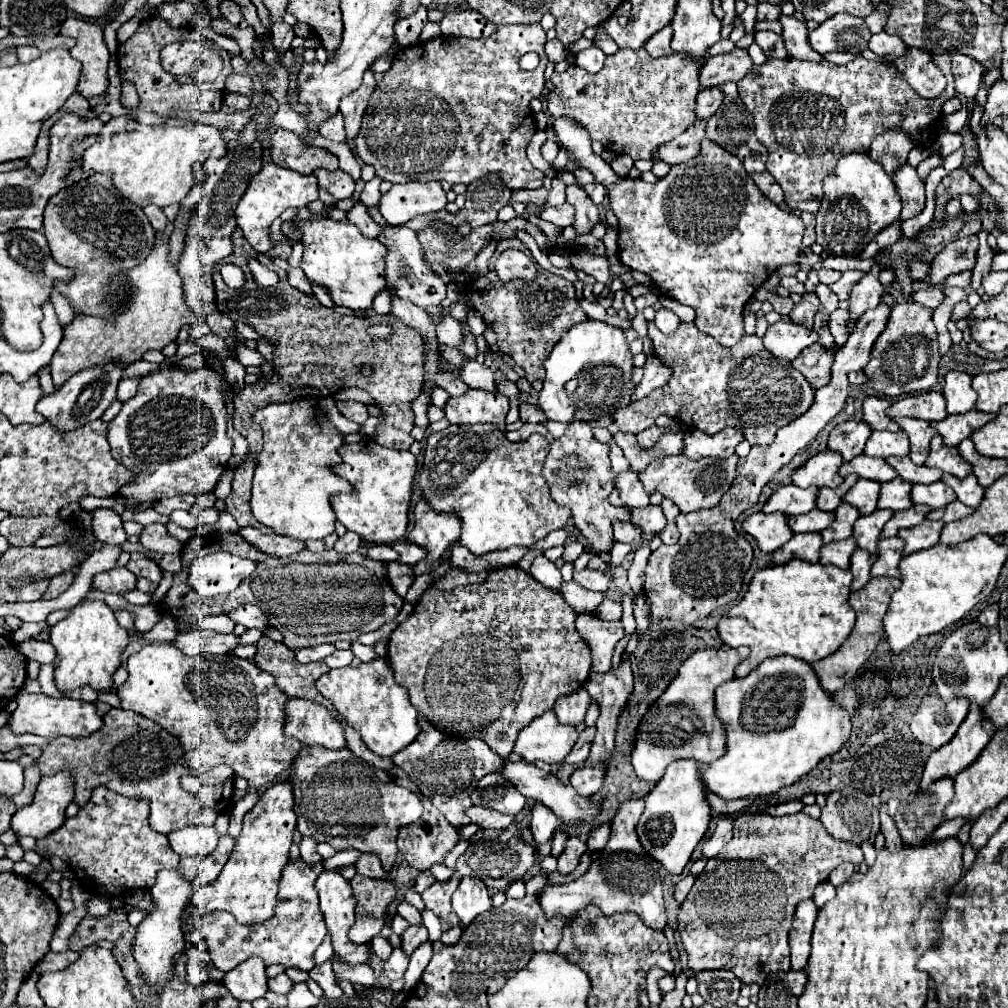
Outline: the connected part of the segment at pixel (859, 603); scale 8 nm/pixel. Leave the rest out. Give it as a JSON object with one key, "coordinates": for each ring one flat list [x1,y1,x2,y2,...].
{"coordinates":[[874,577,868,581,868,585,856,593,852,593,852,605,856,609,856,627,848,639,848,643,844,643,834,655,826,657,826,659,820,659,814,665,816,673,818,673,818,679,820,679,820,685,828,691,828,693,836,693,838,689,844,687,844,683,848,679,852,679,858,669,868,661,868,657,872,655,872,651,876,649,878,641,884,637,884,627,882,627,882,619,888,611,888,605,890,605,890,595,900,587,900,579,890,579,890,577]]}

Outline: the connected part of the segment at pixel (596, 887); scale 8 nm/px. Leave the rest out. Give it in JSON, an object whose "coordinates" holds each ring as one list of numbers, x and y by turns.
{"coordinates":[[642,799,626,801,618,815,614,817,610,825,610,839,606,847,600,851,598,857,594,857,592,867,588,871,566,885,548,885,542,891,538,891,538,903,544,911,546,919,564,917,566,921,572,921,574,915,584,911,588,905,596,905,602,915,616,915,616,913,636,913,648,927,660,929,664,932,667,925,666,907,662,899,662,867,656,863,650,855,644,855,644,847,640,847,638,835,636,835,636,823,644,811]]}

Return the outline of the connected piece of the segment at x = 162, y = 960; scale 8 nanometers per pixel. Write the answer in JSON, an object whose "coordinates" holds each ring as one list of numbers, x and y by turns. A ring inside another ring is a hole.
{"coordinates":[[176,869,172,871,160,871,156,885,150,889,156,909,148,913,148,917,138,925,138,933,134,939,134,959,140,965,146,979,160,989,164,981,170,979,174,955,184,951,184,933,180,929,180,915,184,911,184,905,192,899,192,885,184,881]]}

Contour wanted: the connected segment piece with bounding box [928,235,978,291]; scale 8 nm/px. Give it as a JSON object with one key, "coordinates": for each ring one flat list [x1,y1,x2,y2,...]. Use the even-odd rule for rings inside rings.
{"coordinates":[[966,237,966,239,956,239,944,247,940,255,936,255,934,263,930,265,930,275,928,281,934,289,944,291,944,281,946,277,954,273,962,273,974,267,976,263,976,251,978,251,978,237]]}

